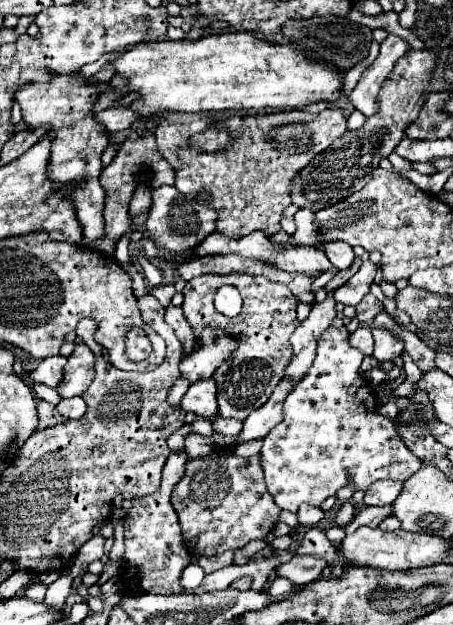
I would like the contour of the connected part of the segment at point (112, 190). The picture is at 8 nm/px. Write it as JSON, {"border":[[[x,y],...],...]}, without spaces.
{"border":[[[144,130],[144,134],[132,132],[132,136],[120,146],[120,150],[118,150],[118,154],[114,156],[112,164],[102,170],[100,184],[102,184],[102,188],[106,190],[106,208],[104,208],[106,236],[104,236],[102,240],[98,240],[98,244],[94,246],[96,250],[100,250],[100,252],[104,252],[104,254],[114,254],[114,242],[116,242],[116,238],[120,238],[120,236],[126,232],[126,228],[130,226],[130,220],[128,220],[128,204],[130,204],[132,192],[134,192],[134,188],[136,188],[138,174],[140,174],[140,170],[142,170],[144,166],[152,166],[153,168],[152,189],[156,189],[162,185],[173,186],[175,184],[176,171],[161,154],[158,154],[154,136],[152,136],[148,130]]]}

